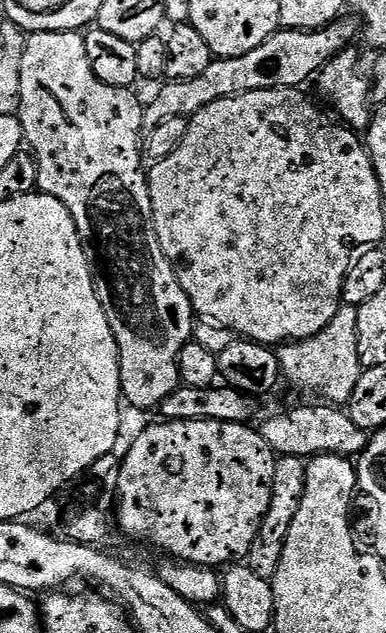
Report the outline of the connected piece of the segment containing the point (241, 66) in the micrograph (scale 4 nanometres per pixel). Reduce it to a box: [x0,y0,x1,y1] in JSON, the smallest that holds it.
[143,16,359,133]

